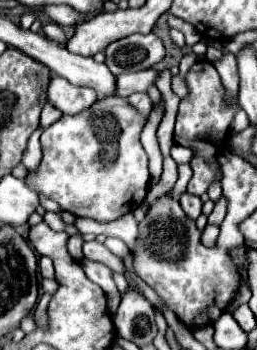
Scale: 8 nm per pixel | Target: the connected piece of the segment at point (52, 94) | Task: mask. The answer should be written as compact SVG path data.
M53 77L47 87L47 101L51 101L57 109L61 109L67 115L75 115L87 107L93 105L97 99L97 93L89 87L79 87L63 77Z

